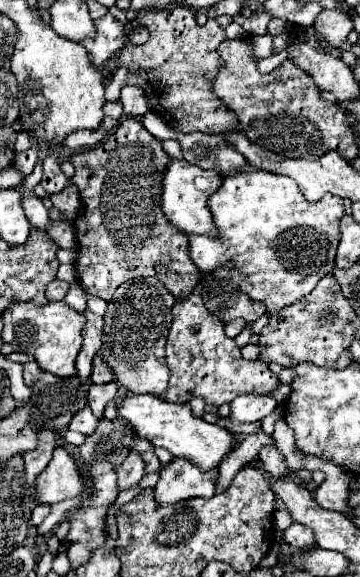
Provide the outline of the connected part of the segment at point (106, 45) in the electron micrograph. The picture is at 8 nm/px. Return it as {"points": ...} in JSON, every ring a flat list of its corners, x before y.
{"points":[[103,16,99,20,95,20,97,26,97,36,91,40,81,42,87,52,91,54,91,60,95,66,101,66,103,62,107,62,115,52,119,52,125,44,127,44,127,36,131,32,131,28,135,26,135,22,131,24,121,24,119,20,109,20,111,16]]}

